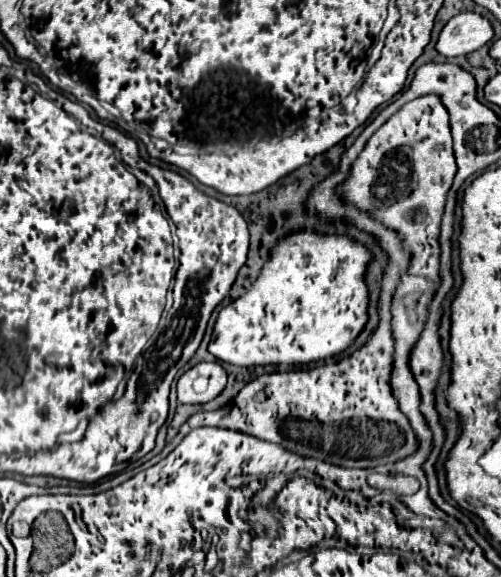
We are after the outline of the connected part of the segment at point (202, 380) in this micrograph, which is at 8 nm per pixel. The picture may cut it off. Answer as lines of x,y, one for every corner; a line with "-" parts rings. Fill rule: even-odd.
198,363
178,379
180,403
208,403
226,387
226,371
220,363

